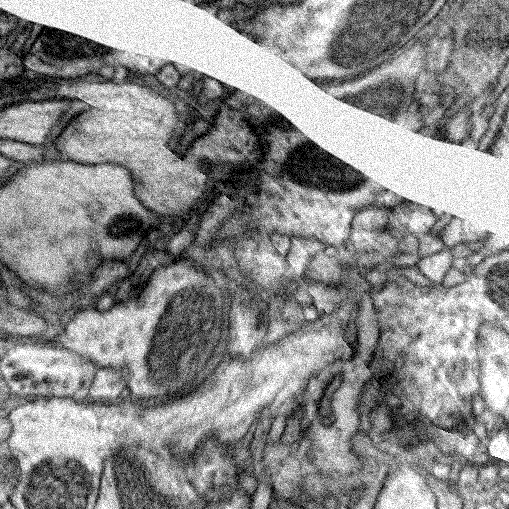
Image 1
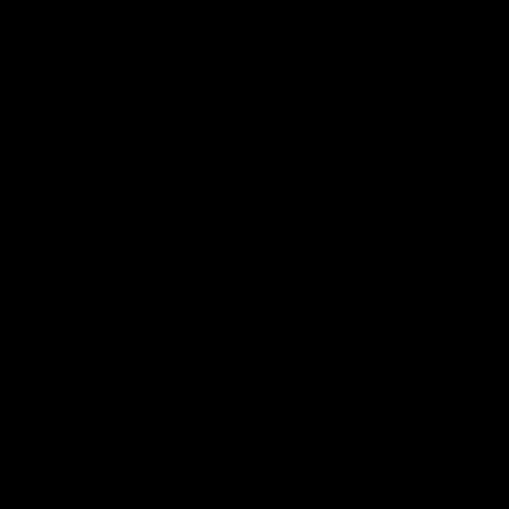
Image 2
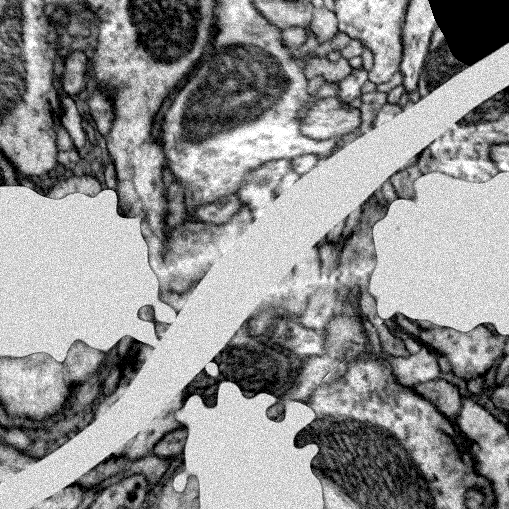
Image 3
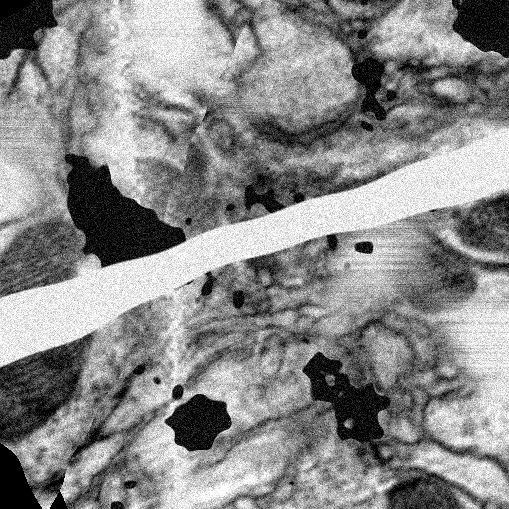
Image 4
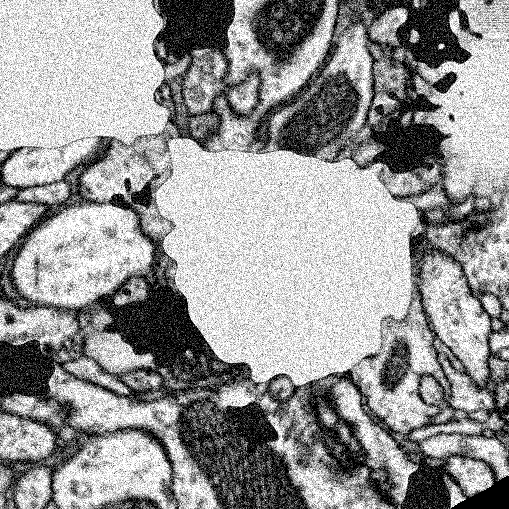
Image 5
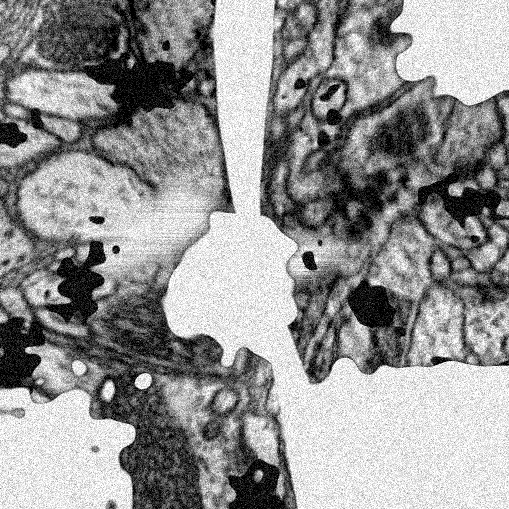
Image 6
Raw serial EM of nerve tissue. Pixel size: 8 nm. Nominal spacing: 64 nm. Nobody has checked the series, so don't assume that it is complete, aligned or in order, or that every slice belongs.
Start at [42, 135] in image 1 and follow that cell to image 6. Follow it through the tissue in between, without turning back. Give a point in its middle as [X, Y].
[60, 94]

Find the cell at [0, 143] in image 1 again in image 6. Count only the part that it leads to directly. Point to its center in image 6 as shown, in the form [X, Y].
[65, 131]

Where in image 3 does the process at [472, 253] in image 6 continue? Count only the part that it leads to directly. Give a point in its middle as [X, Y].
[394, 95]

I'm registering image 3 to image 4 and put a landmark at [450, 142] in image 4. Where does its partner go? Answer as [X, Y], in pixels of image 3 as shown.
[129, 58]

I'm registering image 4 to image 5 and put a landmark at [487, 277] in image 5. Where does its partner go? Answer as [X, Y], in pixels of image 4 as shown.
[314, 481]

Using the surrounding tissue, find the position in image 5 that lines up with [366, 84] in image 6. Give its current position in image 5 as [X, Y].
[280, 79]

